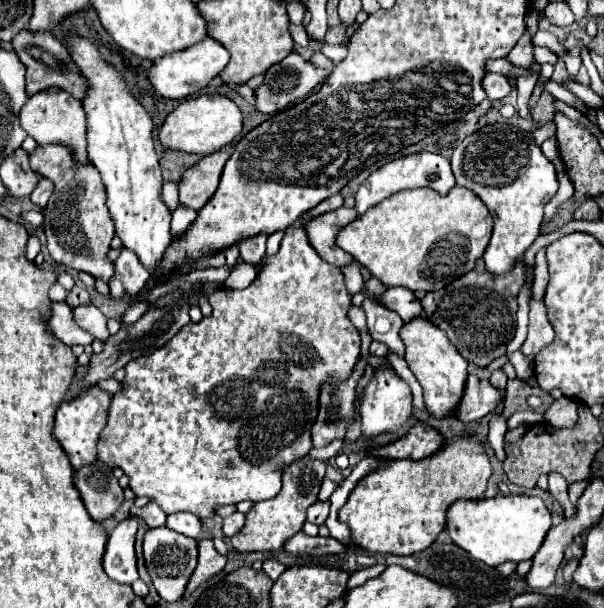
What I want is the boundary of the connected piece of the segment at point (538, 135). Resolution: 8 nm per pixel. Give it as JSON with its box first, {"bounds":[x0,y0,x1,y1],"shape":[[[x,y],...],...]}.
{"bounds":[532,121,556,146],"shape":[[[552,121],[546,124],[543,128],[533,131],[532,138],[534,139],[534,142],[538,146],[541,146],[543,141],[550,137],[550,133],[555,133],[555,130],[556,130],[555,122]]]}

